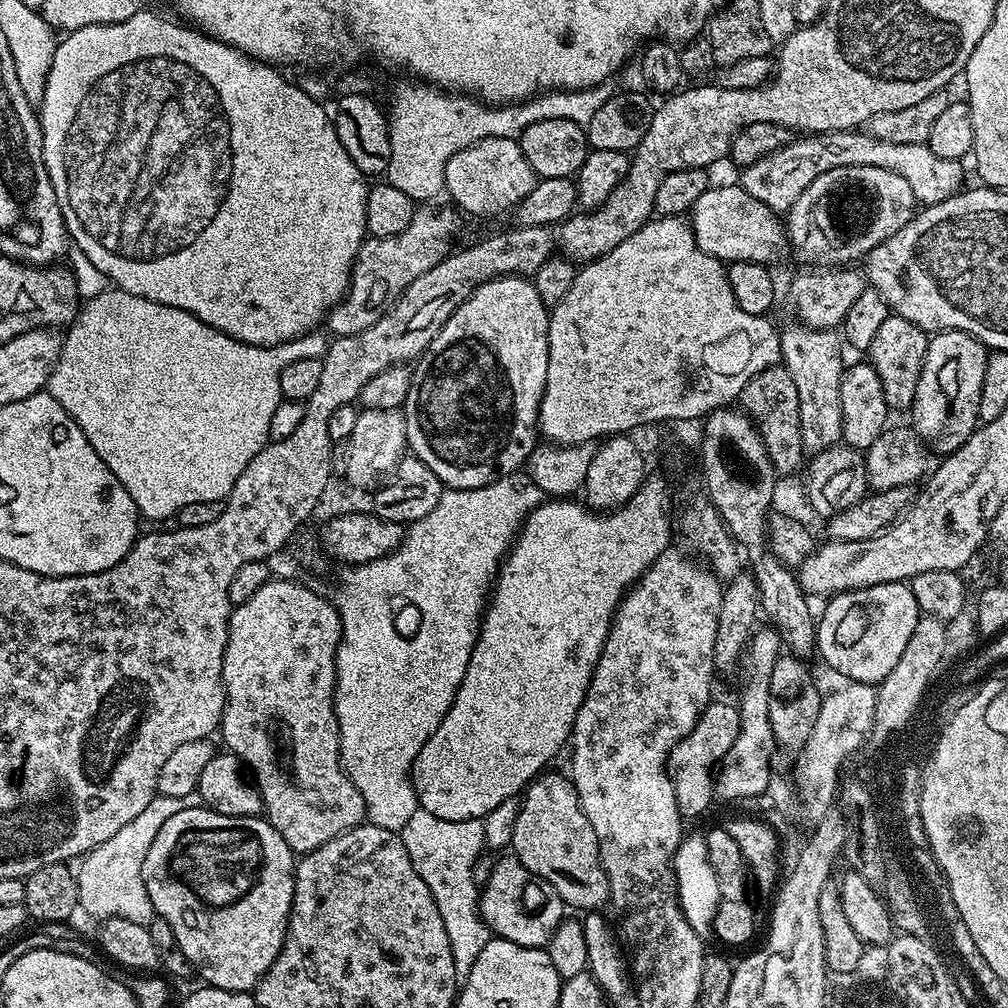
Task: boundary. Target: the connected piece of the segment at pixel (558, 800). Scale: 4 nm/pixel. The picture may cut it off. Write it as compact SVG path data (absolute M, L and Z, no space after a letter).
M553 770L545 771L536 777L522 793L518 804L516 821L512 827L511 851L516 859L534 874L538 874L554 890L558 890L569 909L584 908L583 910L600 910L609 903L607 876L600 861L599 842L593 826L587 821L586 814L579 804L578 794L574 790L571 779L567 775L559 776Z

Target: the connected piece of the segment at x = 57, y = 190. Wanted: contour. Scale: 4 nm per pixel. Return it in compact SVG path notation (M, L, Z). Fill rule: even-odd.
M141 10L135 12L130 18L122 22L113 24L95 24L79 28L73 32L67 33L57 43L56 53L52 59L52 65L46 78L44 87L44 97L40 99L38 105L38 115L40 118L40 129L42 130L42 150L44 151L44 161L46 170L50 174L50 182L54 186L54 194L58 198L58 206L62 210L64 226L68 230L71 243L80 247L80 252L101 272L104 276L112 279L111 283L129 292L135 296L141 296L147 300L153 300L166 306L174 306L178 310L186 310L194 314L202 322L214 326L219 332L225 332L226 335L232 336L235 340L241 340L243 344L253 344L259 348L273 348L276 344L281 344L287 340L293 340L299 336L305 336L307 332L319 329L325 323L326 317L331 312L335 304L339 304L347 294L352 283L352 267L356 265L356 255L360 245L366 239L367 228L367 198L370 184L364 173L354 166L350 154L346 154L346 146L336 133L336 125L333 117L323 107L321 101L316 100L310 94L306 94L299 83L291 84L284 76L279 76L277 69L271 64L254 60L250 56L244 55L243 52L236 48L231 48L220 40L215 40L212 36L205 36L203 32L192 26L185 26L183 23L175 24L172 20L167 20L164 16L159 16L156 12L147 12Z

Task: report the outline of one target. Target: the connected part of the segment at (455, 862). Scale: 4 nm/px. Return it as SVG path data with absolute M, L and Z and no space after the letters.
M417 807L410 822L406 822L401 830L400 837L406 846L406 854L410 854L410 862L414 862L414 870L418 870L418 875L422 882L426 882L434 898L434 906L438 906L438 914L442 914L442 926L446 926L446 938L450 940L450 954L454 954L456 979L463 982L478 954L482 954L486 942L494 936L488 923L480 916L478 880L476 884L475 876L476 859L486 848L484 821L450 822L446 818L434 818L434 814Z

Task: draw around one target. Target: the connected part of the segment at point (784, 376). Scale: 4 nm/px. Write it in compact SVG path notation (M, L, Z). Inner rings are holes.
M783 366L770 367L750 378L742 390L738 404L760 431L776 473L784 477L799 468L801 471L806 453L802 442L802 426L798 420L798 386L794 386L794 378L790 378L788 369Z

